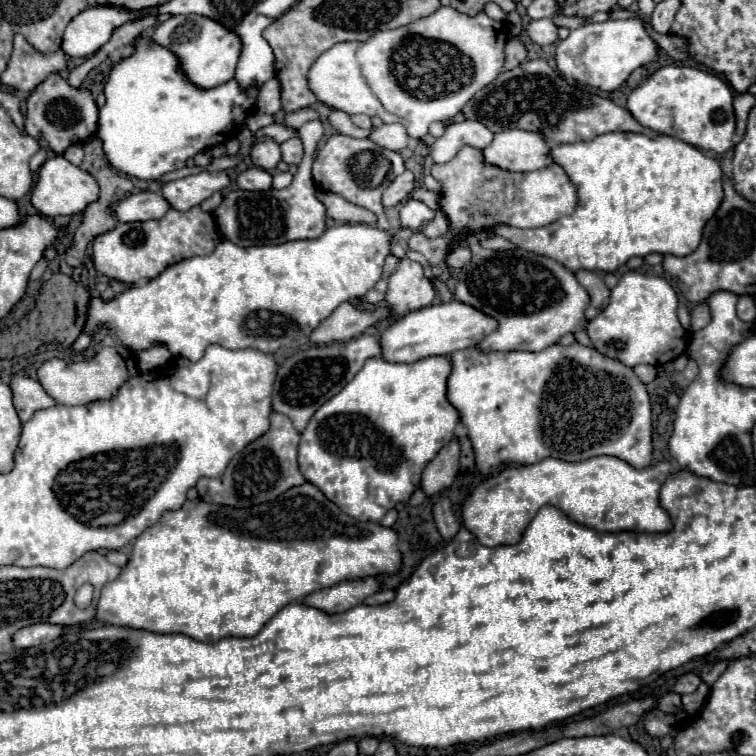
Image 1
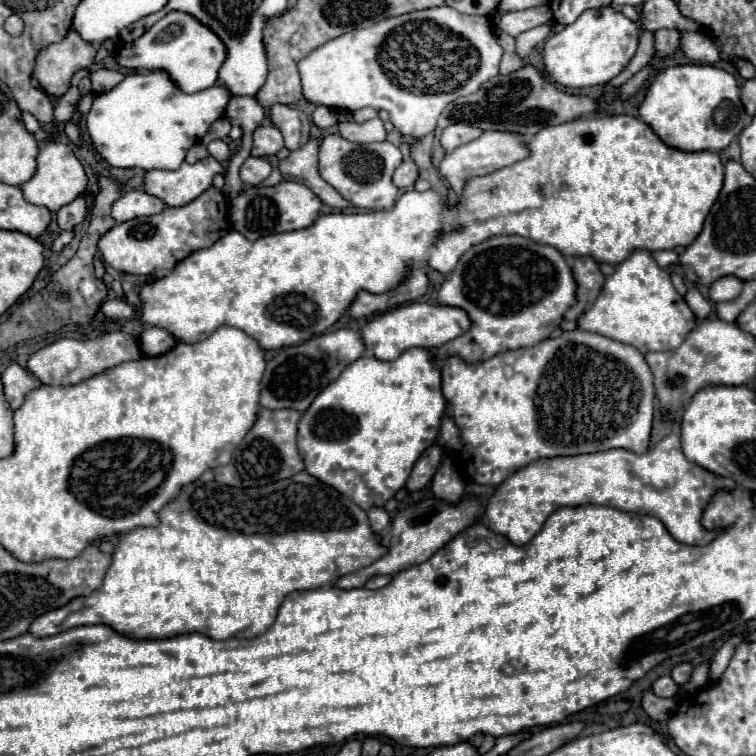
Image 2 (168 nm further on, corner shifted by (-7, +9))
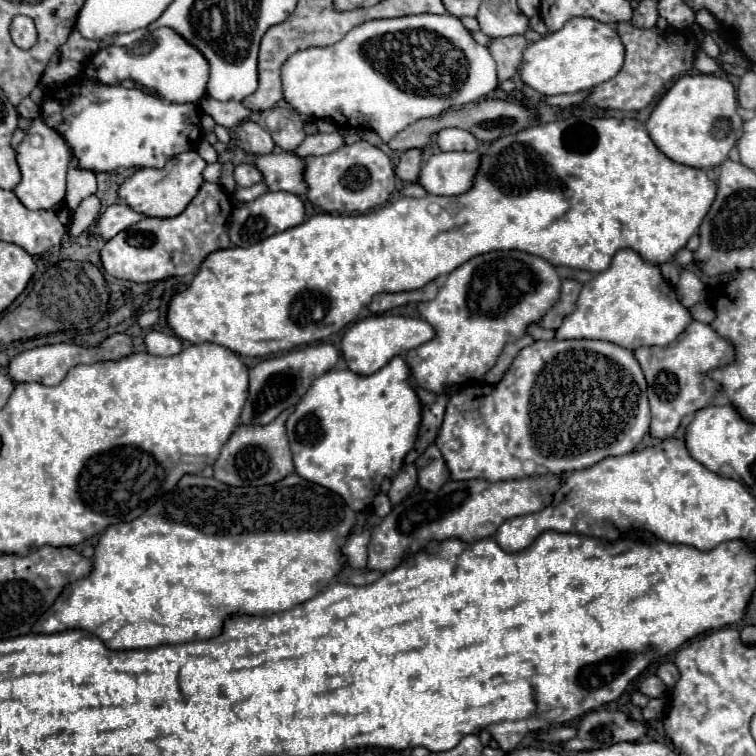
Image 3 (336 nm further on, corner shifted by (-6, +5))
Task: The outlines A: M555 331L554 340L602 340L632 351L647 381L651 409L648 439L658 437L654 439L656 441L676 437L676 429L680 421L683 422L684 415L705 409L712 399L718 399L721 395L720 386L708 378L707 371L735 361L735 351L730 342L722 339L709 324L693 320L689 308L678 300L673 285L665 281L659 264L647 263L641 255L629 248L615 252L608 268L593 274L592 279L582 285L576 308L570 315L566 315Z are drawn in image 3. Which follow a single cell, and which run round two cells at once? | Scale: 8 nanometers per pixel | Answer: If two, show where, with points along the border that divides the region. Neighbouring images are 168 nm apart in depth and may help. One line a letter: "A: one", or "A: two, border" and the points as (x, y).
A: two, border (692, 319), (677, 337), (665, 346), (642, 345), (632, 351)

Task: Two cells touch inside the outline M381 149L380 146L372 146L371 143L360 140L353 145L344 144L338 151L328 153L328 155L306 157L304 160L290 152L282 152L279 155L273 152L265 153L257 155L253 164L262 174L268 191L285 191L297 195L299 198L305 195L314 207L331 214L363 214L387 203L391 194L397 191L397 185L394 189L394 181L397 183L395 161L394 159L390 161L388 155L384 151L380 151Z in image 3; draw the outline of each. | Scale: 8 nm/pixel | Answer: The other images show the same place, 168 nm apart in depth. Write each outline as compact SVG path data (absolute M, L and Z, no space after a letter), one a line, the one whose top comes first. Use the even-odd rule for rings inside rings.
M360 140L356 143L353 143L353 145L344 144L340 149L338 149L338 151L328 153L328 155L304 158L303 174L307 186L307 192L305 196L307 197L308 201L310 201L310 203L313 204L314 207L321 209L323 212L331 214L363 214L364 212L369 212L369 210L372 210L373 208L378 208L379 206L382 206L384 203L387 203L387 201L389 201L389 198L391 197L391 194L397 191L397 185L394 189L394 181L397 183L397 179L395 176L394 159L393 161L390 161L390 159L388 159L388 155L386 155L384 151L380 151L381 149L382 147L380 146L372 146L371 143L367 143L367 141Z
M273 152L265 153L264 155L257 155L255 158L254 167L262 174L263 182L268 187L268 191L285 191L297 195L299 198L306 195L307 186L303 174L303 159L290 152L282 152L279 155Z

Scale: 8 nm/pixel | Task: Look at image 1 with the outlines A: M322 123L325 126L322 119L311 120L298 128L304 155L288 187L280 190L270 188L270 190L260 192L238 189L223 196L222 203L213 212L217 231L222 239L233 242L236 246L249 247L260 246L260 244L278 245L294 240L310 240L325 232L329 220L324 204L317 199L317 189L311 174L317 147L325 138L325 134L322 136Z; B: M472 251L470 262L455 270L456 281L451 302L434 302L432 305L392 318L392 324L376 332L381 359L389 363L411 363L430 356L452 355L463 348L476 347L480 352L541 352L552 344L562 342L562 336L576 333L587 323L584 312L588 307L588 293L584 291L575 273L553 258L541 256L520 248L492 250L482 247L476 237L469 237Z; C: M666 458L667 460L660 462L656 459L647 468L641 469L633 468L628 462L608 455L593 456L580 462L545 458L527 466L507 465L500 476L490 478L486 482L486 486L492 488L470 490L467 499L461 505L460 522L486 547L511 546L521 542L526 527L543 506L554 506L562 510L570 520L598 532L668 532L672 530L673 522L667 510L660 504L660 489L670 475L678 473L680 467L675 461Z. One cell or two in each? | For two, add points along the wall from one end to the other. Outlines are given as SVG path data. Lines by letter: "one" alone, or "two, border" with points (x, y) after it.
A: one
B: two, border (454, 300), (457, 299), (466, 303), (496, 321), (495, 328), (476, 346)
C: one

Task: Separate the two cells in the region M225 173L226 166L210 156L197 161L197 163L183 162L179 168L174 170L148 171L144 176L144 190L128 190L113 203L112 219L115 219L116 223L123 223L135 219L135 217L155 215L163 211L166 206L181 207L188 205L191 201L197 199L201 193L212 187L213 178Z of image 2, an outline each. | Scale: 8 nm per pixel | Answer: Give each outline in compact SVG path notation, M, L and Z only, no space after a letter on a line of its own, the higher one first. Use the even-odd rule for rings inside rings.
M213 157L197 163L183 162L174 170L154 170L144 176L144 190L159 197L169 207L188 205L212 187L213 178L225 174L226 166Z
M128 190L112 205L112 219L123 223L135 217L155 215L165 209L166 203L159 197L148 195L145 190Z

